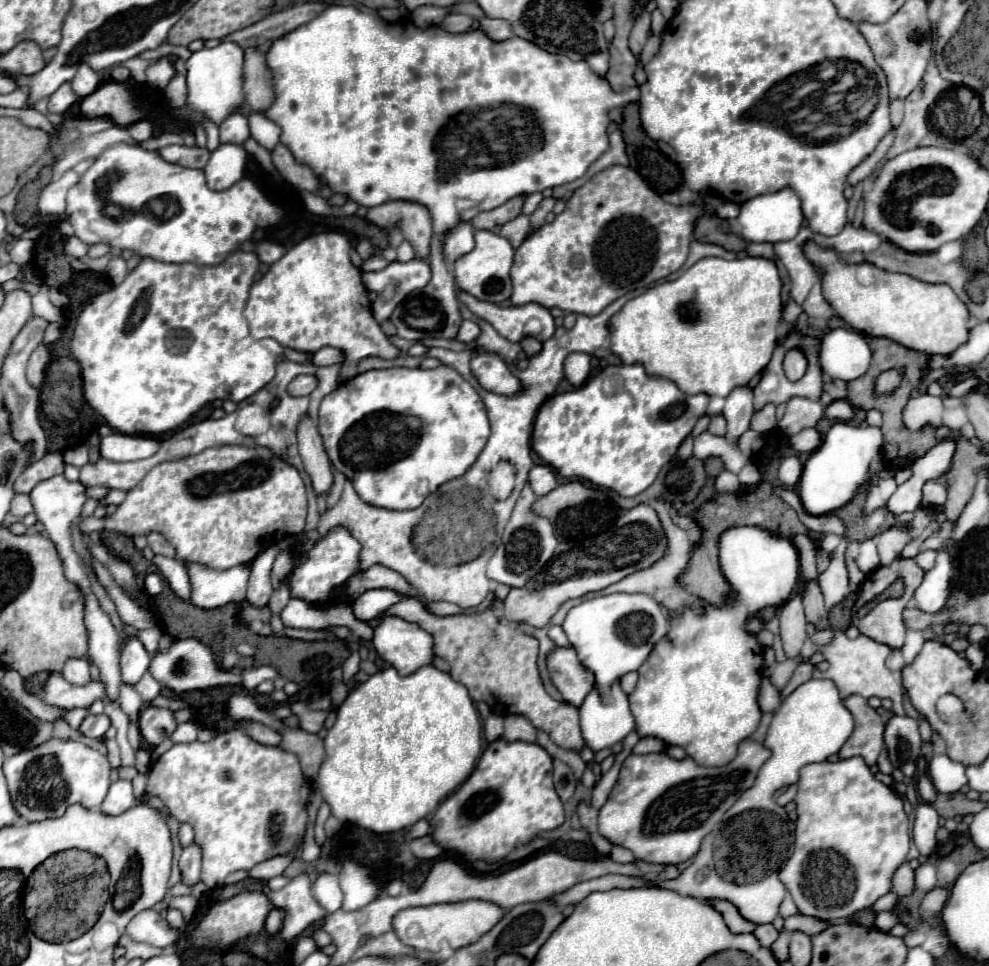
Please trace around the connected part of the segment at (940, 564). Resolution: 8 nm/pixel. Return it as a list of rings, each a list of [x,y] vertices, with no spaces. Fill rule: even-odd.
[[[946,548],[944,553],[938,553],[936,567],[924,575],[924,581],[914,593],[918,609],[934,615],[946,607],[952,593],[950,582],[954,576],[953,570],[952,553],[949,548]]]

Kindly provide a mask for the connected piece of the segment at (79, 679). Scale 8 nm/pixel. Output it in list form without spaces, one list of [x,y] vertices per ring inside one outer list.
[[[70,657],[70,659],[64,663],[62,675],[64,675],[64,679],[70,681],[70,683],[84,685],[84,683],[90,681],[90,661],[88,661],[86,657],[82,657],[82,659]]]

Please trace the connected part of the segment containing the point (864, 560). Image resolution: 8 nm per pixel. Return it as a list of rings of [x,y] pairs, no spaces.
[[[862,543],[862,553],[860,553],[860,559],[858,559],[858,567],[862,573],[872,573],[880,563],[878,563],[878,555],[876,555],[876,549],[874,549],[874,543]]]

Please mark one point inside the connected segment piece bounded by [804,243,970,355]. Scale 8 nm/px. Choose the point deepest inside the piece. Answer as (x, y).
(929, 318)

